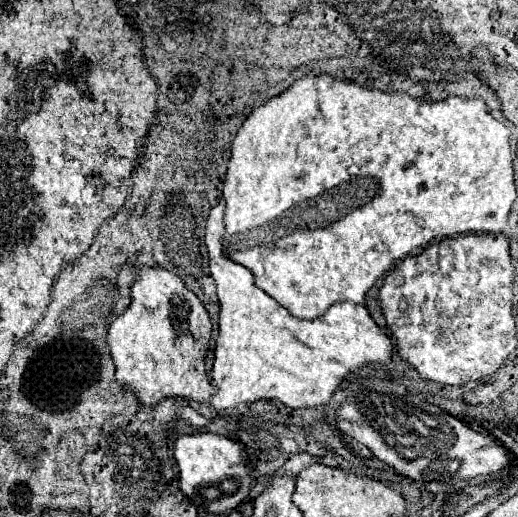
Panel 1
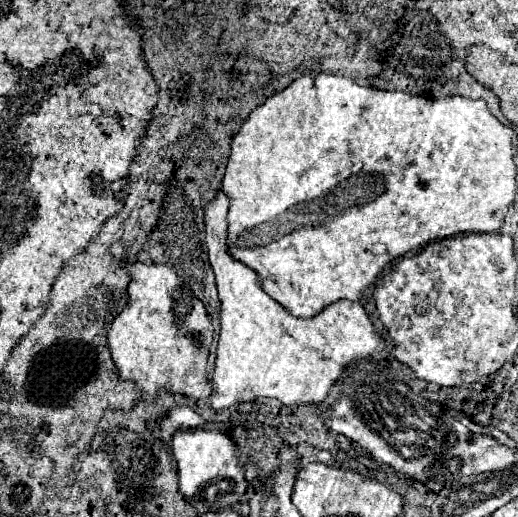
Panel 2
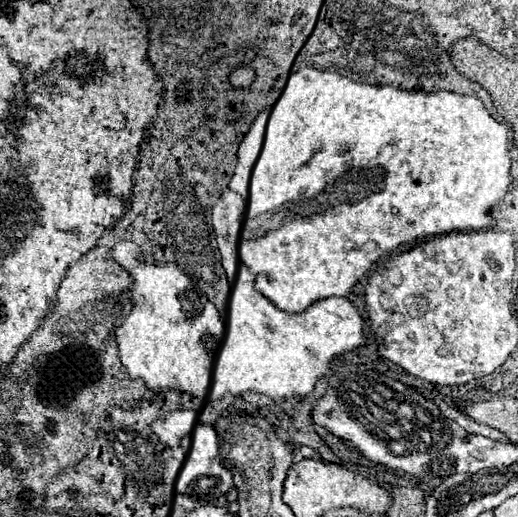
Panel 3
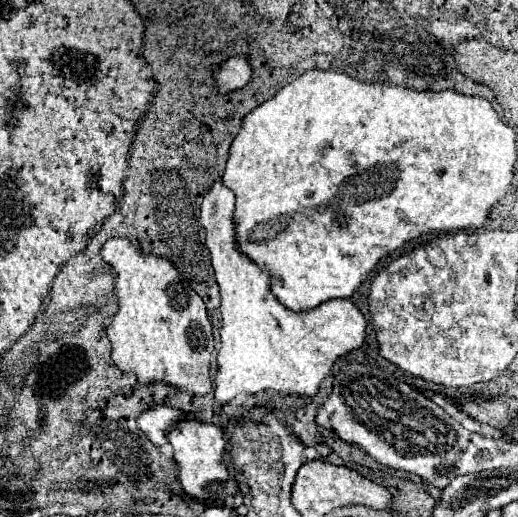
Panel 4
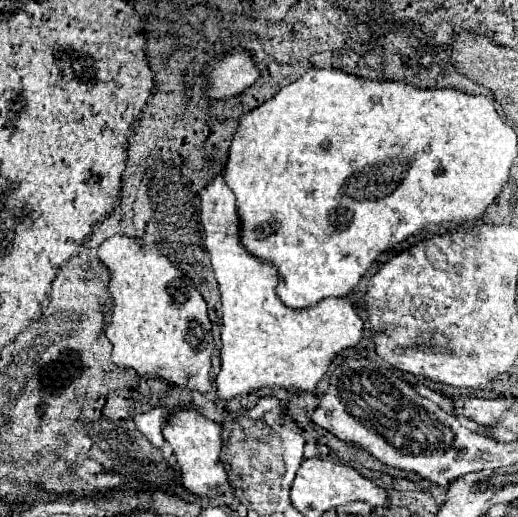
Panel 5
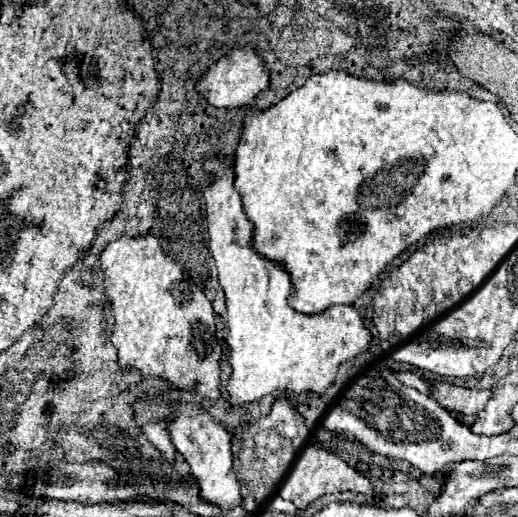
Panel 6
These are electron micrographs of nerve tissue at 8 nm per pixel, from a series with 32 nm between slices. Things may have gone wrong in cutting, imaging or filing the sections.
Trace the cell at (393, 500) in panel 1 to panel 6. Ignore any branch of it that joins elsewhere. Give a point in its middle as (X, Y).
(308, 472)

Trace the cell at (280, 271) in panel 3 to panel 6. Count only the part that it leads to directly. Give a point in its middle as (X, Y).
(318, 176)

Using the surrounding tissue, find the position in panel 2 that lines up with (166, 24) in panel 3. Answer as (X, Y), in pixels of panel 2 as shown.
(160, 22)

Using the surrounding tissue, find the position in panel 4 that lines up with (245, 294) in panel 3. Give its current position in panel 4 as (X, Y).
(257, 298)

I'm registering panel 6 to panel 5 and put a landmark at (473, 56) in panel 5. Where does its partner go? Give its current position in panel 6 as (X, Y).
(480, 62)

